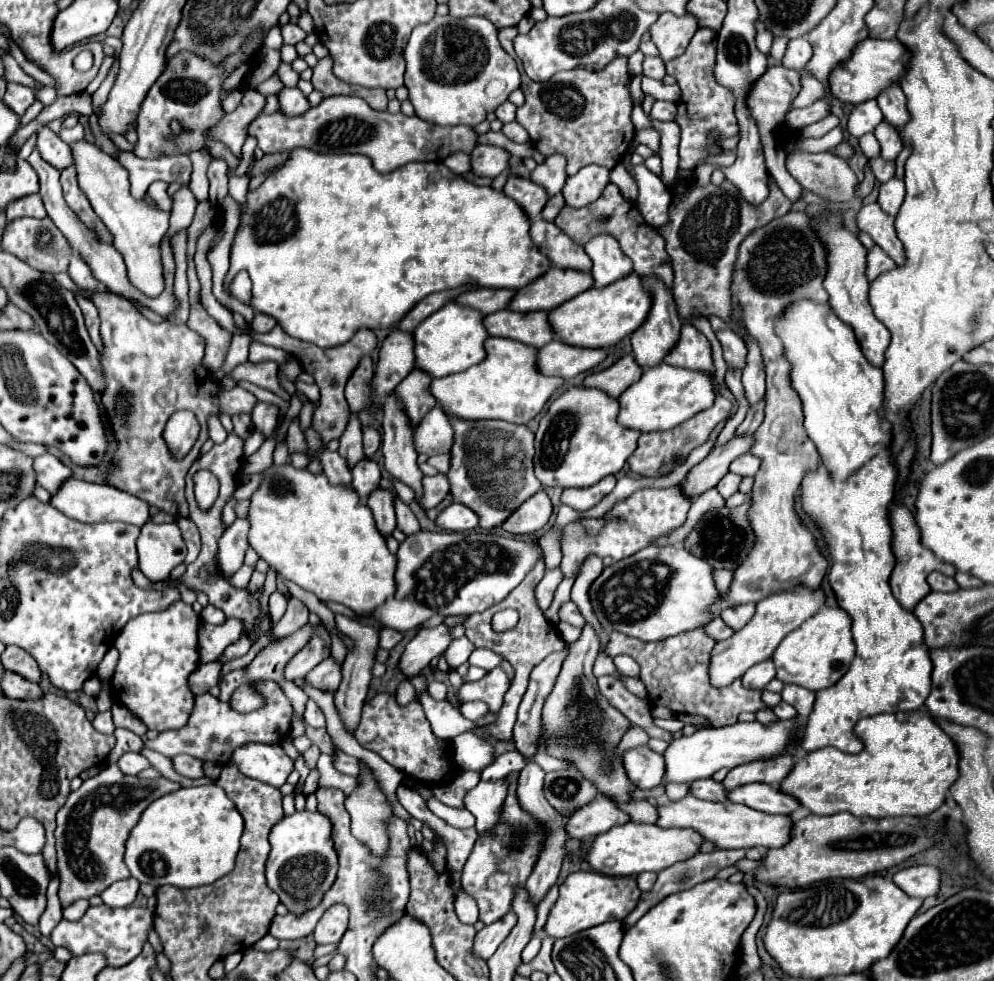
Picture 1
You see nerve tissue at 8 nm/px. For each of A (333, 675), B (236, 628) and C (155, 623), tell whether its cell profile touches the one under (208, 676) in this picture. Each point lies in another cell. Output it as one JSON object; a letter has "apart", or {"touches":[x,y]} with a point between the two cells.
{"A":"apart","B":{"touches":[210,661]},"C":{"touches":[187,681]}}

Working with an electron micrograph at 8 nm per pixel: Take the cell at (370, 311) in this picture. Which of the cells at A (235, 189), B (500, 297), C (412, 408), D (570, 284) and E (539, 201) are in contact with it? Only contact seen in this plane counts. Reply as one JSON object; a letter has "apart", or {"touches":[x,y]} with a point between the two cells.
{"A":{"touches":[245,200]},"B":{"touches":[496,287]},"C":"apart","D":{"touches":[534,279]},"E":{"touches":[516,204]}}

